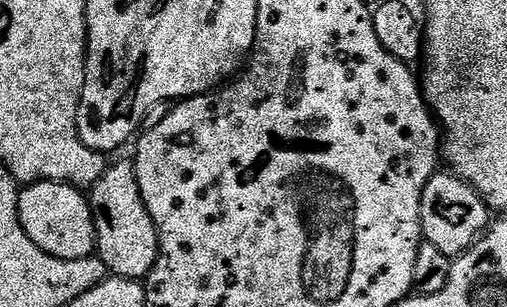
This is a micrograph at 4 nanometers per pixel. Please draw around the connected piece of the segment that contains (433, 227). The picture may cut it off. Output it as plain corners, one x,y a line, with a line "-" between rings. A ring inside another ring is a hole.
441,170
433,175
422,193
420,233
423,242
434,245
441,253
458,256
469,251
476,240
488,230
488,215
490,216
490,209
484,203
484,198
468,182
453,175
451,170

